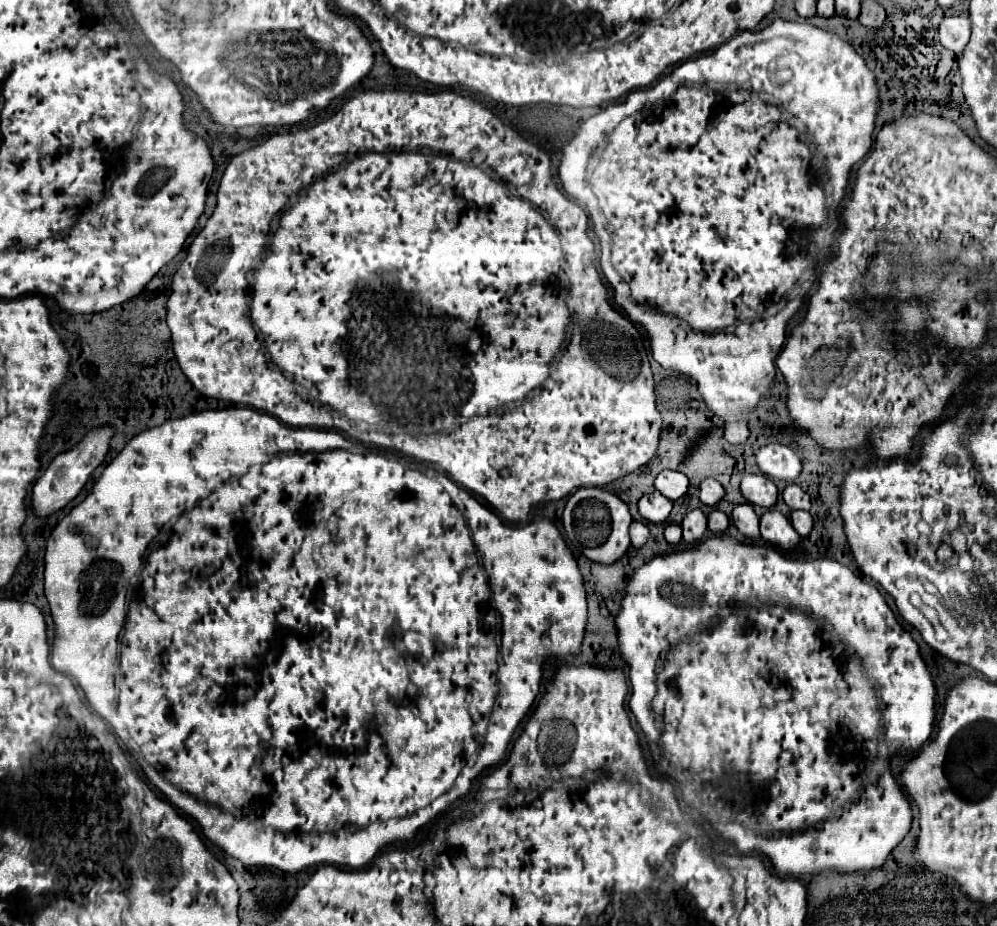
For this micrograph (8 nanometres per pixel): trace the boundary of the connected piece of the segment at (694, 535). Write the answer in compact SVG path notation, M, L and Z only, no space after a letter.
M693 509L689 511L683 521L681 521L681 529L683 529L683 541L685 543L695 543L701 539L701 535L707 529L707 517L701 509Z

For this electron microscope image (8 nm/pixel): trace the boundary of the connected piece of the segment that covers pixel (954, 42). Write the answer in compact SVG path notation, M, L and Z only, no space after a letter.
M945 17L939 25L939 39L945 49L961 53L969 41L971 23L969 17Z

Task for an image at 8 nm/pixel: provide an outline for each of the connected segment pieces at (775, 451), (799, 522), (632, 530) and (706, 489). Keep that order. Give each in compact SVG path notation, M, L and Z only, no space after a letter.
M771 443L759 449L757 465L763 475L781 481L795 481L801 473L801 459L799 455L781 443Z
M793 511L791 513L791 525L801 537L807 537L811 533L813 521L811 521L811 515L807 511Z
M633 521L631 527L629 527L629 535L631 535L631 545L633 547L641 547L649 539L649 527L645 523Z
M703 479L699 485L699 499L705 505L717 505L725 495L725 489L715 481L715 479Z

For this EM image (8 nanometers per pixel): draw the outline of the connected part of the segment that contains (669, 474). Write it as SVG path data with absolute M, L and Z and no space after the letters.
M661 471L655 479L657 491L661 491L671 501L679 499L687 491L687 485L689 485L687 477L679 471Z

